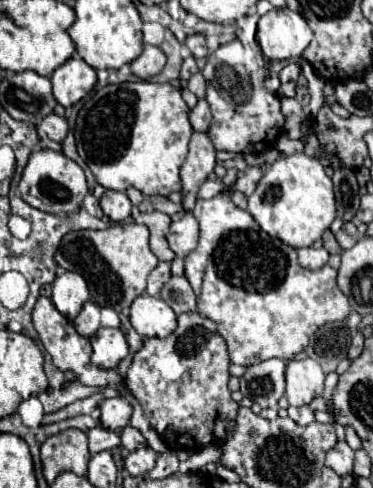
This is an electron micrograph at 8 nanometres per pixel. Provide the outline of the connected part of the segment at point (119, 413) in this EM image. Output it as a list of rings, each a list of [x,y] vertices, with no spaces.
[[[114,396],[108,400],[102,400],[100,404],[100,422],[104,428],[110,428],[114,432],[120,432],[132,416],[132,406],[128,404],[128,400],[124,396]]]

